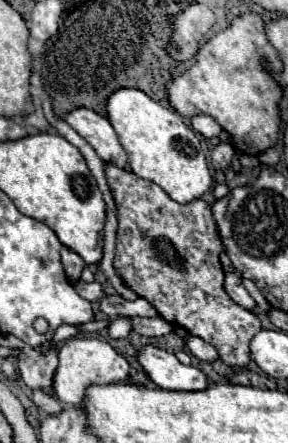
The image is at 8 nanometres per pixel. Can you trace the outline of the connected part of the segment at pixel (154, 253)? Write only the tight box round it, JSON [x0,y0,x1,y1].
[104,163,262,369]

